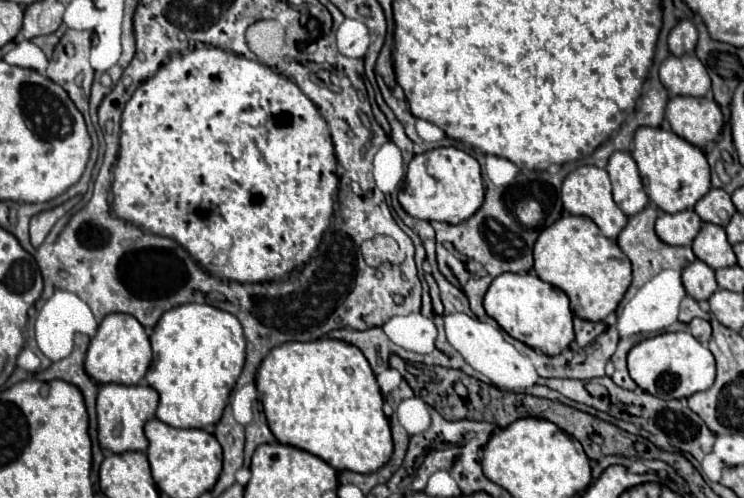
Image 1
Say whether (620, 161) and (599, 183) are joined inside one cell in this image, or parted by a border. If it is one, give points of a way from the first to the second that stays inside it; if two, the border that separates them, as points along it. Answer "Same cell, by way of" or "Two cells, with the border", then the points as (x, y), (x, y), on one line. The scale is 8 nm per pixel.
Two cells, with the border (606, 168), (612, 184), (614, 201), (628, 216)

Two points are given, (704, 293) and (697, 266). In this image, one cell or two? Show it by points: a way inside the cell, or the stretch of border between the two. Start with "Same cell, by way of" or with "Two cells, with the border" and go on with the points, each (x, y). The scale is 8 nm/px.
Same cell, by way of (697, 291)

